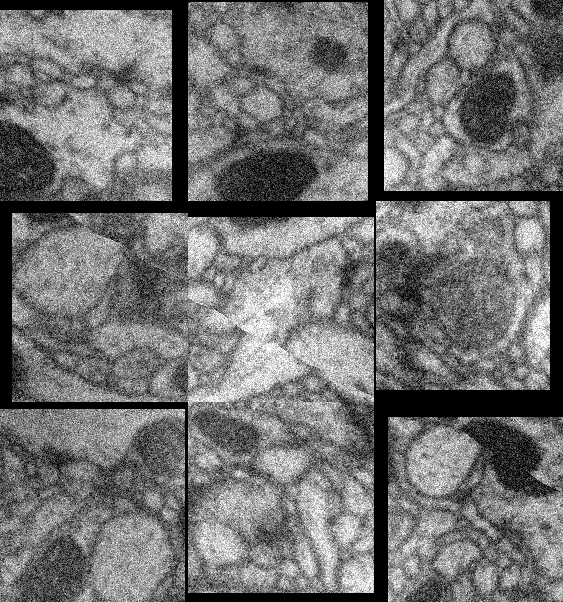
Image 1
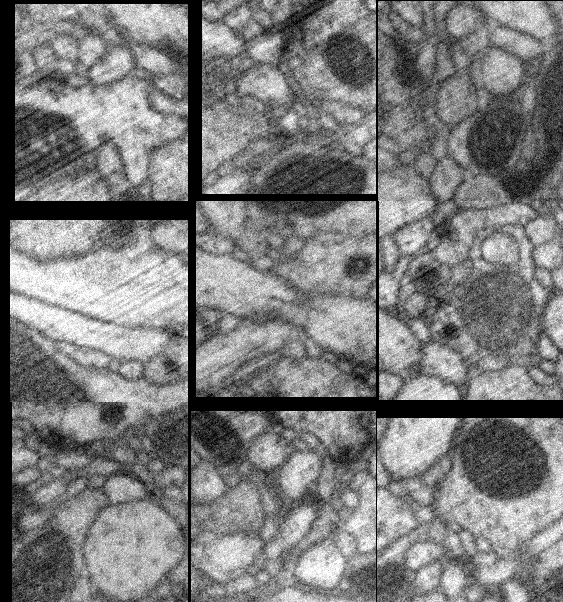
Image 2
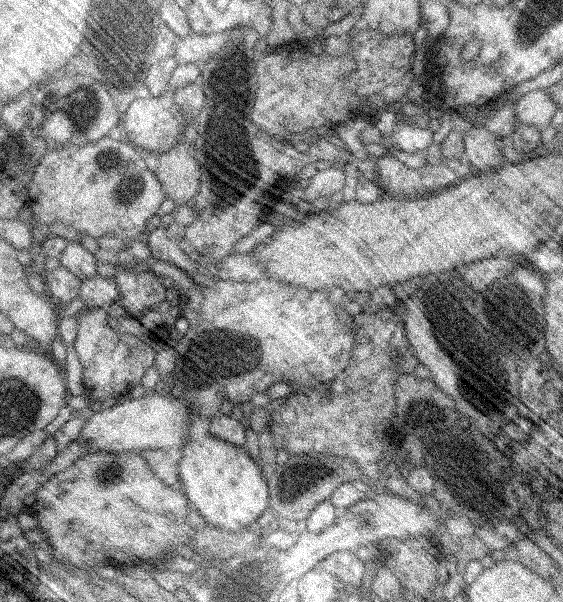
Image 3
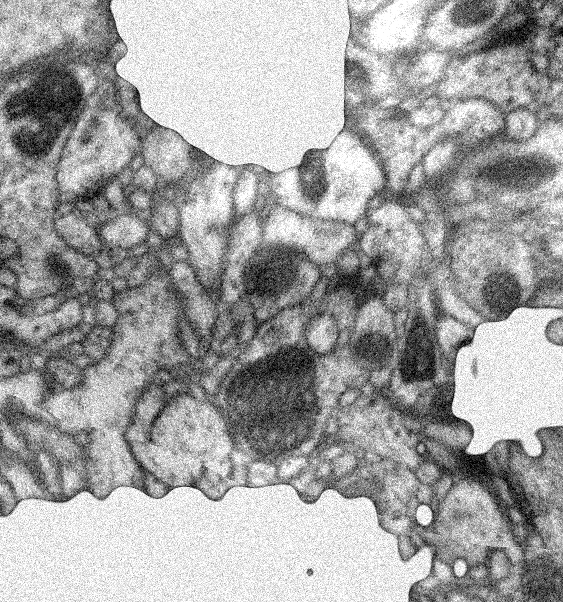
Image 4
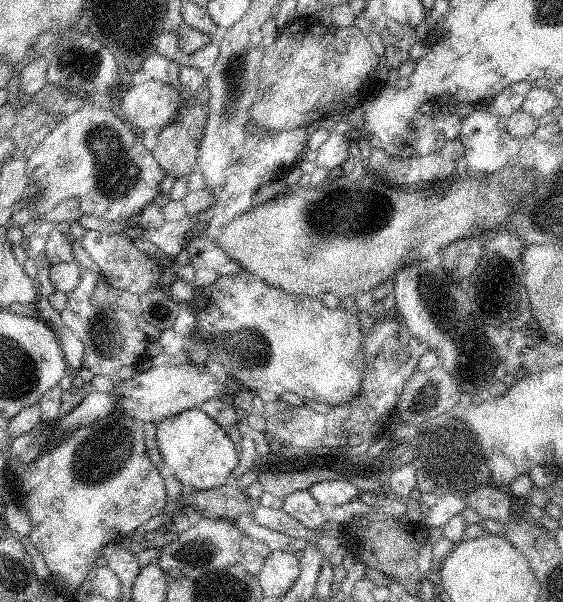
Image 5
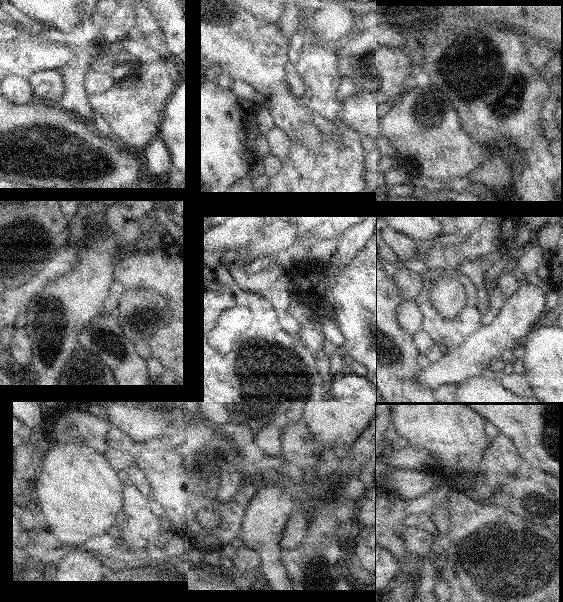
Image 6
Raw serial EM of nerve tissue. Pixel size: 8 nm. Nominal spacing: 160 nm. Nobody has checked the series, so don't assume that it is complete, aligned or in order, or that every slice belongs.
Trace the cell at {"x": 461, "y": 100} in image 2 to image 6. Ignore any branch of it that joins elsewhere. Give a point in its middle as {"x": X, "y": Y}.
{"x": 369, "y": 114}

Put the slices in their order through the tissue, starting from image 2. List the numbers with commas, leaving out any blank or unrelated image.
2, 1, 5, 3, 6, 4

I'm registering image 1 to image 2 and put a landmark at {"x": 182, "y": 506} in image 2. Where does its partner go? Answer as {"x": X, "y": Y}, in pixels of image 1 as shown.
{"x": 176, "y": 520}

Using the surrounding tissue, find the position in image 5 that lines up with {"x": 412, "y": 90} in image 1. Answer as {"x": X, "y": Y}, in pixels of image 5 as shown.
{"x": 203, "y": 153}

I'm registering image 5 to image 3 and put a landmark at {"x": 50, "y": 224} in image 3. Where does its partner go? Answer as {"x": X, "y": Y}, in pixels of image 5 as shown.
{"x": 34, "y": 210}

